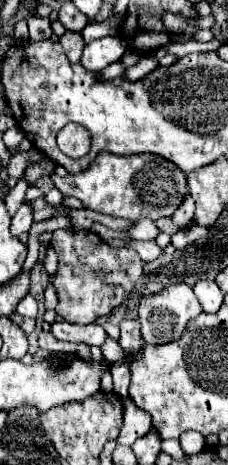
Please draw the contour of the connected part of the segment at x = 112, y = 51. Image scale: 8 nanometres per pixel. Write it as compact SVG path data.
M102 37L88 43L82 51L80 65L88 71L100 71L124 55L126 47L120 37Z

